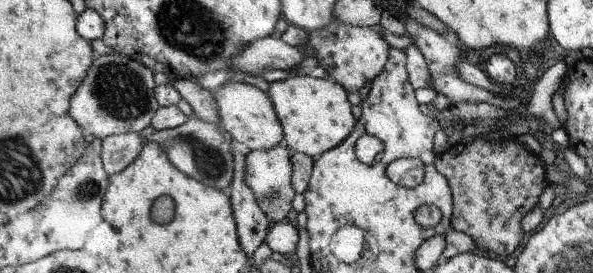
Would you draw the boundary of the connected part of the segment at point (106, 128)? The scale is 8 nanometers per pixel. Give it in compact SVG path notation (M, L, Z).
M121 53L96 55L89 72L80 84L77 92L77 100L73 100L73 116L77 116L77 124L85 135L91 134L95 139L104 140L109 135L120 135L127 133L139 133L143 128L152 124L152 120L160 106L155 95L154 72L140 61L129 58Z

